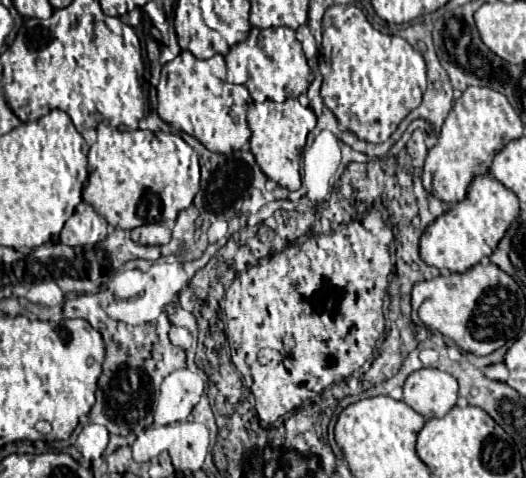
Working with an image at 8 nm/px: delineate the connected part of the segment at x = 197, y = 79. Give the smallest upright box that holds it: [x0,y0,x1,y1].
[158,50,250,154]

